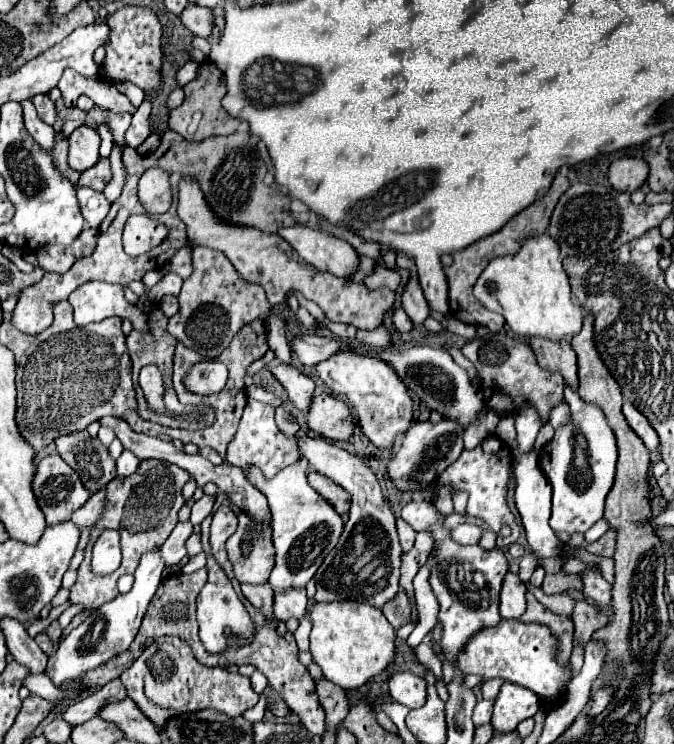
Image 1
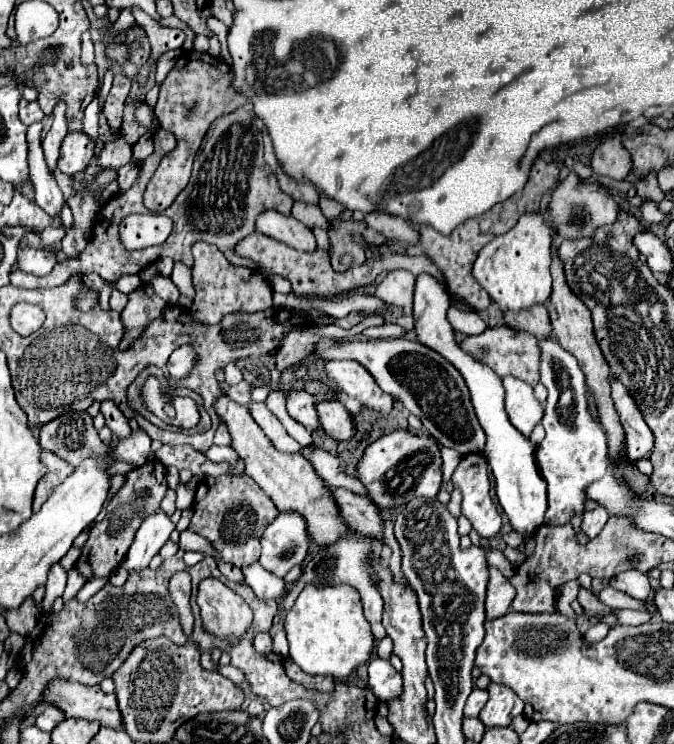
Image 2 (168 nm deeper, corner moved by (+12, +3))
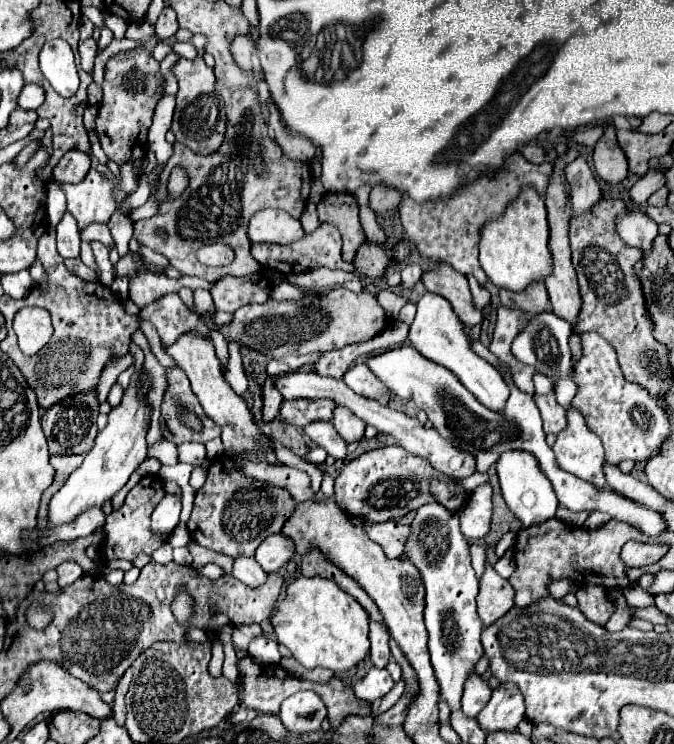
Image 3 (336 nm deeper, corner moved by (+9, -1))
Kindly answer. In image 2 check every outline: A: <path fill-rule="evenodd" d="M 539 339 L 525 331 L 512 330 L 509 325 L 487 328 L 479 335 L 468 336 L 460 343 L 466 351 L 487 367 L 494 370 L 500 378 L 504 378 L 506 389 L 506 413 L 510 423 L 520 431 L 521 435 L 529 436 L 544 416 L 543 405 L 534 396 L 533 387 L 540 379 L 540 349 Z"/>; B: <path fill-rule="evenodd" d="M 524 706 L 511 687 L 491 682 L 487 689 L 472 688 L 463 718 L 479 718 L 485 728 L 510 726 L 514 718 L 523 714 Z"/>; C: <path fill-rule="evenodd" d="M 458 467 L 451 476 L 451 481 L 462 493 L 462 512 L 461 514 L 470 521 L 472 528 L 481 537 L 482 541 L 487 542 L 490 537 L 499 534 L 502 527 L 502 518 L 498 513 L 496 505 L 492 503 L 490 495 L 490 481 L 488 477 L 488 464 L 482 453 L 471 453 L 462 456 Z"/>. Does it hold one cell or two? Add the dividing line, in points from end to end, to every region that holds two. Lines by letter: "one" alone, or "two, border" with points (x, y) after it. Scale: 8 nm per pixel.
A: two, border (502, 377), (506, 374), (511, 374), (524, 380), (532, 388)
B: two, border (487, 689), (488, 698), (479, 711), (479, 717)
C: one

